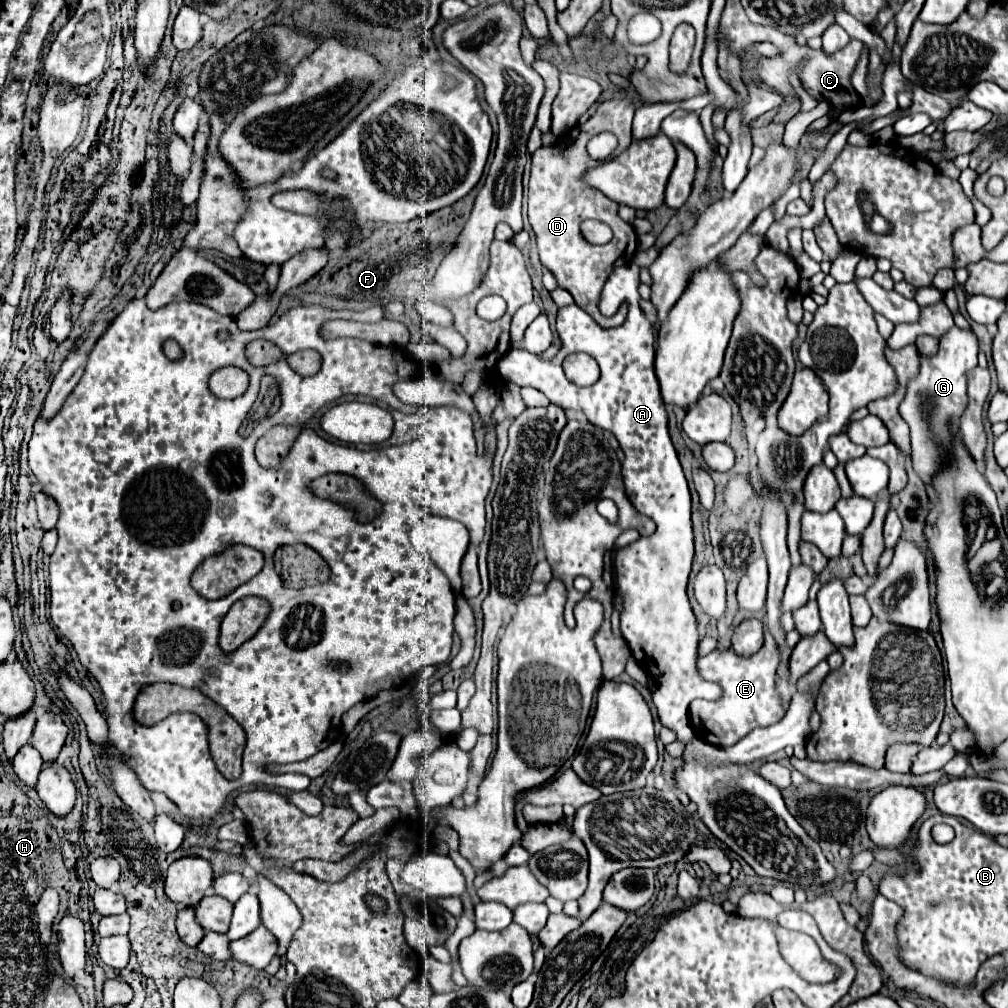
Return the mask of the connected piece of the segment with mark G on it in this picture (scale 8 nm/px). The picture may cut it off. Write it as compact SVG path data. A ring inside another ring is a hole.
M955 326L939 340L939 350L935 356L921 354L919 374L907 382L907 390L899 406L899 414L911 430L913 470L927 486L931 486L931 480L939 472L943 472L953 460L951 446L955 436L951 430L951 422L961 418L967 408L969 402L967 372L977 368L977 352L979 352L979 344L975 334L971 330L961 330Z

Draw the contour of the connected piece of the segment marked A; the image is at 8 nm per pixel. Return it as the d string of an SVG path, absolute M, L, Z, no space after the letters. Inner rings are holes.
M631 262L615 268L613 286L627 290L629 314L621 326L605 330L577 304L563 306L557 314L557 332L563 342L559 354L545 360L531 352L509 350L497 362L497 372L507 382L541 390L561 408L581 410L593 426L609 430L619 440L619 446L625 452L623 482L627 498L641 514L647 514L657 524L657 532L651 536L641 536L637 542L613 552L615 580L623 594L621 632L639 666L659 682L653 702L661 724L673 728L677 732L677 740L687 744L693 738L693 728L689 726L687 716L689 702L695 698L721 698L721 686L699 678L695 668L699 634L685 592L693 560L691 496L667 430L667 412L653 368L653 328L639 308L639 266ZM573 352L593 356L603 370L601 378L593 386L581 388L567 380L561 362Z

